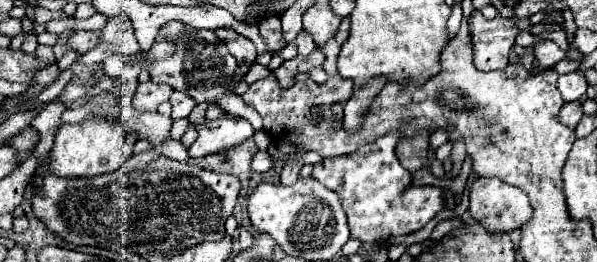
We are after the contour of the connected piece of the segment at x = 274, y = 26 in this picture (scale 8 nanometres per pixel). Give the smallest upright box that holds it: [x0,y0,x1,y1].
[259,17,283,53]

